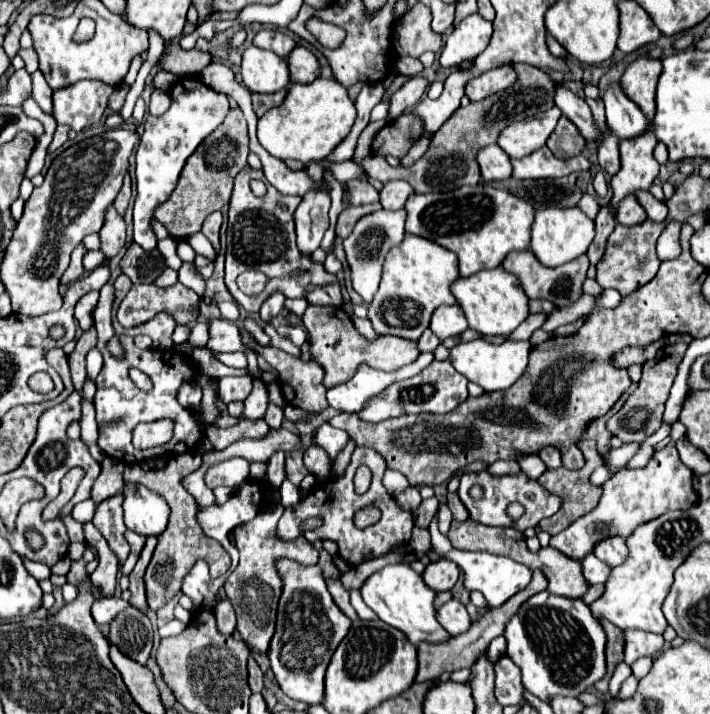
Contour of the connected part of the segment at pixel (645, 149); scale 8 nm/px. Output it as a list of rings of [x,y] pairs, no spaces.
[[[649,122],[649,128],[635,136],[627,138],[619,144],[621,148],[621,170],[613,176],[613,200],[611,210],[615,208],[615,202],[623,200],[627,194],[635,194],[635,190],[647,190],[653,180],[659,174],[659,162],[653,156],[653,150],[657,146],[657,136],[653,132],[653,122]]]

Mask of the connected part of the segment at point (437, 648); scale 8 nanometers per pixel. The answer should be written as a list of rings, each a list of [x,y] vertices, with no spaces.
[[[537,570],[537,572],[533,572],[533,580],[529,582],[527,588],[523,588],[519,594],[515,594],[515,598],[511,598],[507,604],[499,606],[499,610],[487,610],[477,622],[473,622],[473,624],[469,626],[467,632],[457,634],[457,636],[451,636],[447,642],[441,642],[441,644],[421,642],[421,644],[417,646],[419,670],[417,670],[415,682],[429,682],[429,680],[437,680],[437,678],[441,676],[441,672],[455,672],[455,670],[459,670],[459,668],[471,668],[471,666],[485,654],[489,642],[505,632],[507,622],[509,622],[511,616],[519,610],[519,606],[521,606],[525,600],[529,600],[533,594],[543,592],[545,588],[547,588],[547,580],[545,580],[545,576]]]

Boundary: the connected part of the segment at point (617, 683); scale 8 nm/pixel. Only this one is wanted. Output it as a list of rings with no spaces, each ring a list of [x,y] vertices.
[[[619,662],[619,664],[615,666],[615,672],[613,672],[611,682],[609,682],[609,692],[611,692],[611,696],[617,696],[619,688],[621,688],[621,682],[623,682],[625,678],[629,678],[629,676],[631,676],[631,668],[629,668],[625,662]]]

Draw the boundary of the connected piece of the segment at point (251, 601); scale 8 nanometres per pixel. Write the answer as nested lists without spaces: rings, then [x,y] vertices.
[[[261,508],[251,522],[235,528],[235,546],[241,558],[239,558],[239,566],[225,582],[225,594],[235,608],[237,630],[243,642],[249,646],[251,656],[267,654],[269,642],[275,632],[275,626],[267,626],[267,624],[275,622],[281,580],[277,574],[273,574],[271,566],[267,568],[267,560],[295,558],[297,562],[303,562],[303,564],[317,564],[317,558],[319,558],[313,544],[309,544],[305,538],[297,538],[295,542],[279,542],[277,538],[271,538],[271,530],[273,530],[271,526],[275,526],[281,514],[283,514],[283,508]]]

